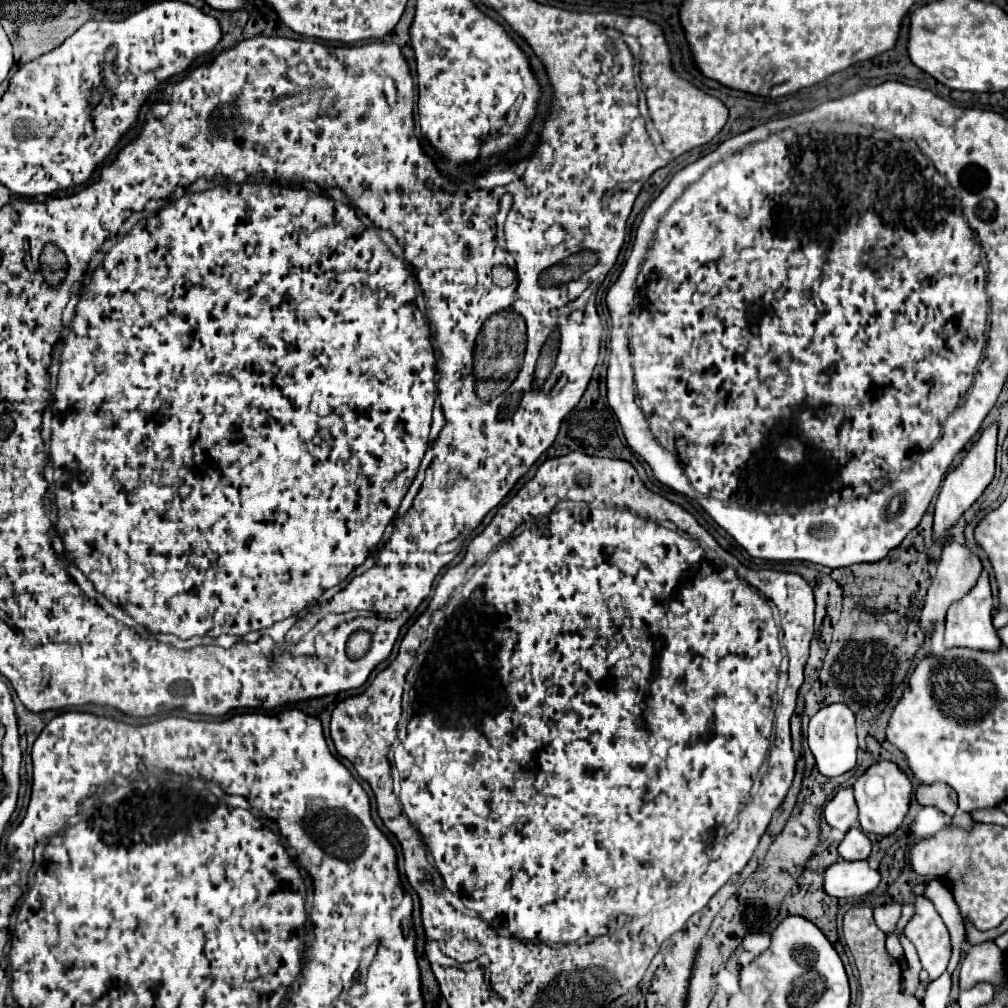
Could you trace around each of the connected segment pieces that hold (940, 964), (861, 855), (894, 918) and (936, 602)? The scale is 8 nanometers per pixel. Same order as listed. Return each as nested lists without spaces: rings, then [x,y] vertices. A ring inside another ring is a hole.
[[[918,895],[914,899],[914,915],[906,923],[904,933],[914,943],[922,969],[926,969],[929,974],[926,981],[920,982],[915,995],[919,1001],[922,1001],[926,985],[936,977],[940,977],[948,967],[952,955],[950,933],[942,917],[938,915],[934,903],[924,895]]]
[[[852,827],[846,837],[842,839],[838,853],[840,857],[844,857],[846,861],[860,861],[860,859],[868,859],[872,851],[872,841],[866,837],[864,831],[860,831],[858,827]]]
[[[892,903],[892,905],[882,905],[878,909],[874,909],[874,919],[876,919],[876,925],[882,933],[886,935],[892,935],[896,931],[896,925],[900,921],[900,905],[898,903]]]
[[[954,537],[946,539],[944,543],[944,549],[942,549],[942,557],[940,557],[940,563],[938,563],[938,573],[932,581],[932,585],[928,587],[928,595],[926,595],[926,603],[920,611],[920,621],[918,621],[918,627],[920,631],[928,637],[946,617],[946,611],[952,603],[958,603],[978,581],[982,573],[982,563],[980,559],[970,553],[966,547],[964,547],[964,541],[956,541]]]

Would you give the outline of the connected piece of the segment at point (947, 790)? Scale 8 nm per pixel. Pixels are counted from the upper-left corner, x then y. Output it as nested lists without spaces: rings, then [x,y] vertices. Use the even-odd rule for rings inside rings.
[[[932,783],[932,785],[922,785],[916,789],[916,801],[920,805],[930,805],[946,815],[954,815],[958,809],[958,797],[954,789],[946,783]]]

